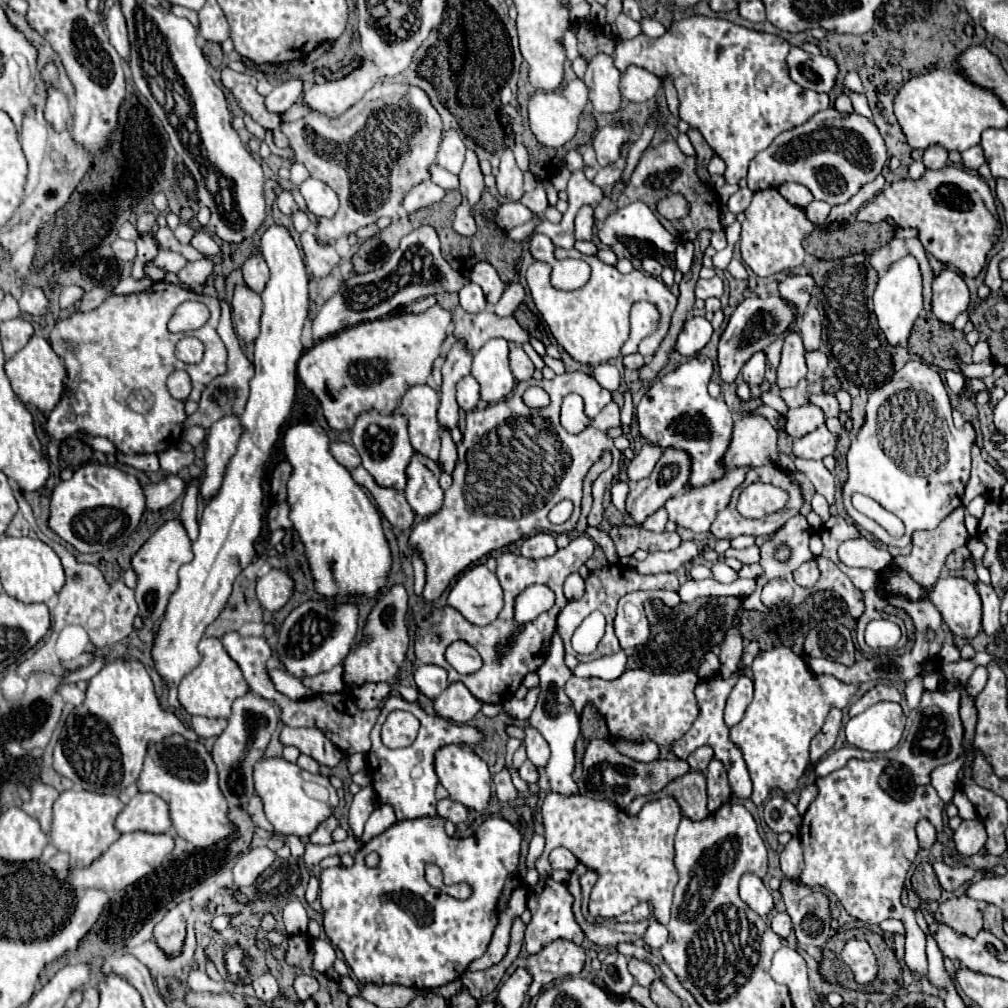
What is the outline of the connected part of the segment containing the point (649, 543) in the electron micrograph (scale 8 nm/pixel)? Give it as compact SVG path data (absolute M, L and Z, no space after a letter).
M613 526L609 536L615 542L619 556L631 556L635 550L675 550L681 546L681 538L677 532L649 532L641 526Z

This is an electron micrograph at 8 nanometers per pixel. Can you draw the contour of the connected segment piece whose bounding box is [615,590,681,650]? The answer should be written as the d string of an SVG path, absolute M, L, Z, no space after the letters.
M637 590L619 598L615 616L615 634L623 650L639 646L649 636L649 622L643 612L643 602L659 598L667 608L677 608L681 598L673 590Z

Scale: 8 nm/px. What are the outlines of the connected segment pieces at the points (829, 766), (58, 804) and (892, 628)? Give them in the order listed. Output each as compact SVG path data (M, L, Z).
M844 747L833 754L829 754L827 758L823 758L817 768L815 768L815 776L827 776L839 768L843 768L851 758L866 760L866 751L855 747Z
M67 790L53 804L53 824L51 824L51 842L59 852L71 856L69 864L73 868L87 868L95 858L101 858L111 844L121 838L121 832L115 830L115 818L123 810L123 802L117 796L93 794L87 790Z
M871 620L865 628L865 642L873 650L879 648L893 648L901 638L901 630L891 620Z

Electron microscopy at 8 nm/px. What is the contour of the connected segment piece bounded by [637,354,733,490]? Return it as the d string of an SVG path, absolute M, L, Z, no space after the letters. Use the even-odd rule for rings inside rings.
M697 354L693 360L685 362L671 374L655 380L637 406L639 434L647 442L663 450L679 446L679 450L687 450L687 454L691 454L691 478L687 480L685 490L707 486L719 478L725 478L725 474L731 470L723 458L727 454L727 446L731 444L733 416L723 400L717 400L709 394L707 384L711 374L711 358Z

